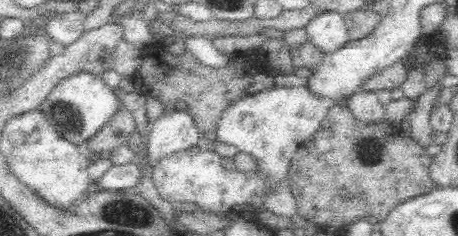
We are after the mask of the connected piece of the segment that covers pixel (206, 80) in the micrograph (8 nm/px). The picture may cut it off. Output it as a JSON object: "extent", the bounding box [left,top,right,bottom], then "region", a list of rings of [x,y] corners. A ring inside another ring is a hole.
{"extent":[135,42,251,134],"region":[[[160,42],[156,45],[149,44],[143,51],[143,61],[138,74],[135,74],[135,88],[144,94],[152,97],[159,97],[165,104],[165,110],[174,107],[177,99],[191,106],[191,113],[195,116],[196,126],[200,134],[204,132],[215,133],[222,113],[238,100],[250,92],[251,76],[241,71],[241,59],[232,56],[226,68],[207,67],[193,57],[193,54],[186,51],[181,57],[172,57],[165,50]]]}

